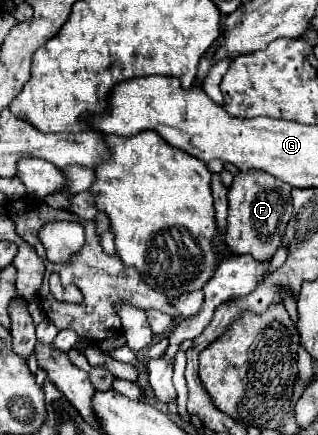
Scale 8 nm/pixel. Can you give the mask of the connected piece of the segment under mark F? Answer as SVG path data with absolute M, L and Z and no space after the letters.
M246 171L238 173L230 185L228 191L228 227L224 241L230 245L230 251L236 255L250 253L252 257L272 257L278 249L286 221L292 213L292 201L290 201L292 187L280 181L278 177L272 177L270 173L262 171Z

